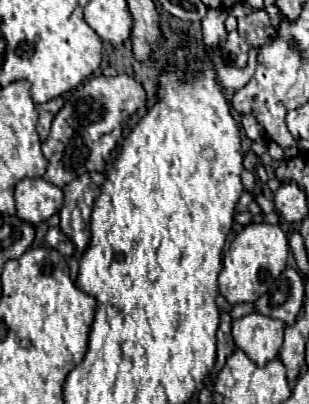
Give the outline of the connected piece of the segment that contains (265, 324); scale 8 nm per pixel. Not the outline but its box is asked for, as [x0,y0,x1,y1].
[232,312,286,366]

